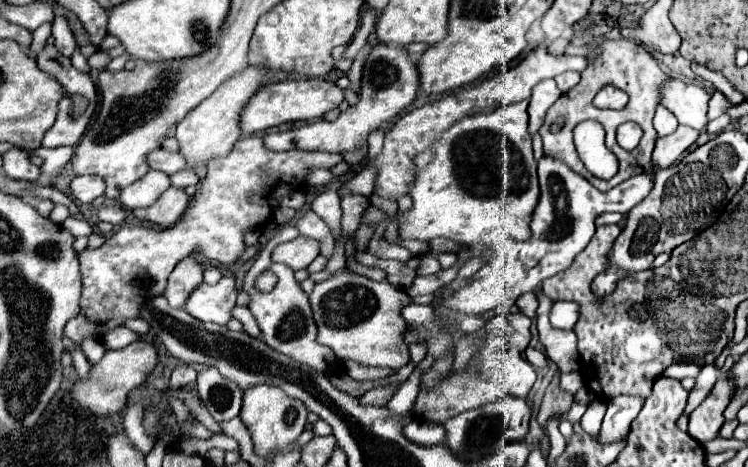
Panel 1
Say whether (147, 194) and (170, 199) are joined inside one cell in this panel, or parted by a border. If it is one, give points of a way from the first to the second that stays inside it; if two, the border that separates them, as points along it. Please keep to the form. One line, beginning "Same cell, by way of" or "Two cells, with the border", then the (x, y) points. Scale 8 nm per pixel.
Two cells, with the border (129, 213), (134, 209), (154, 205), (160, 198), (160, 195), (171, 186)

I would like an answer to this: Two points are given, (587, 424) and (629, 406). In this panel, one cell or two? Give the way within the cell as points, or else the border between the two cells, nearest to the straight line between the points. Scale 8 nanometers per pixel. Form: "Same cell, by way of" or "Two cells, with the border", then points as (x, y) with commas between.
Two cells, with the border (597, 437), (599, 435), (599, 430), (601, 429), (603, 423), (603, 418), (605, 417), (607, 411), (607, 400)

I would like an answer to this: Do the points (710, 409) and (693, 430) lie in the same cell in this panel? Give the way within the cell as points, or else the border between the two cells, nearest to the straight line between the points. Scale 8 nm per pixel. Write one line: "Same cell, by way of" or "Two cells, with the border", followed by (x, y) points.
Same cell, by way of (698, 417)

